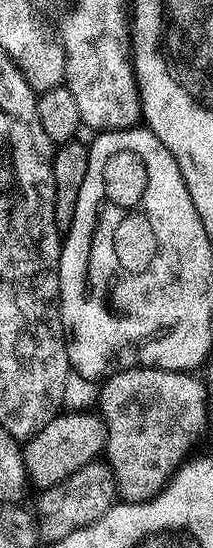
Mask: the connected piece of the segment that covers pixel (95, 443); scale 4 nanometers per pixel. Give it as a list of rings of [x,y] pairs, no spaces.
[[[92,411],[61,412],[23,444],[27,480],[39,490],[49,489],[80,467],[97,460],[105,450],[105,443],[106,425],[99,414]]]

